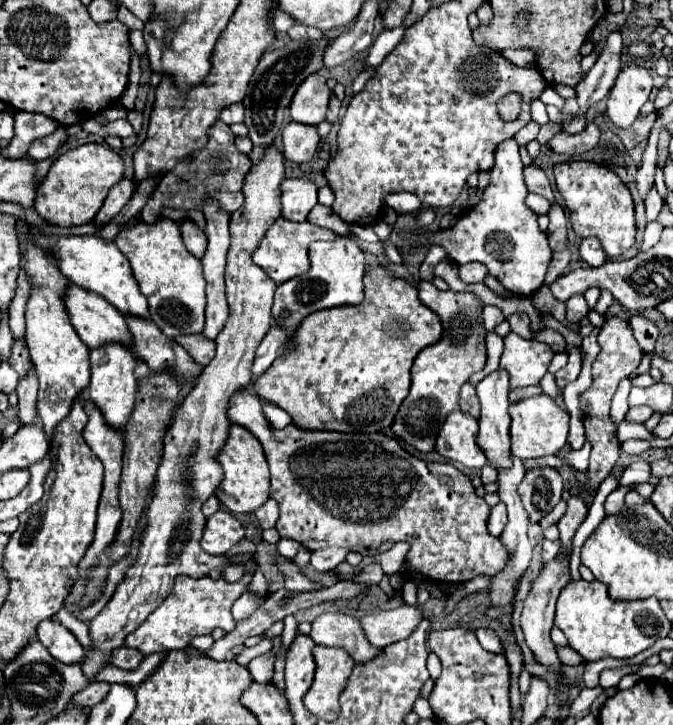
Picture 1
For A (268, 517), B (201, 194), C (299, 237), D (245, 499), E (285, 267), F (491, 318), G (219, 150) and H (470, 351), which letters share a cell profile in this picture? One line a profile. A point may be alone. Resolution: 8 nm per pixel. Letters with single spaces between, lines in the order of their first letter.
A
B G
C E
D
F
H

